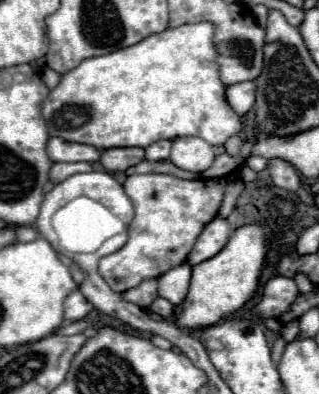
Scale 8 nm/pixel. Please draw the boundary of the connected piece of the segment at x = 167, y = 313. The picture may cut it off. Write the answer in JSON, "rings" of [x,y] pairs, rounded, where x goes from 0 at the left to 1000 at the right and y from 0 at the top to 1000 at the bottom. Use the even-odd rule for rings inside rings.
{"rings":[[[486,759],[473,774],[473,789],[498,794],[511,810],[524,810],[530,820],[549,820],[549,774],[536,774],[524,759]]]}

